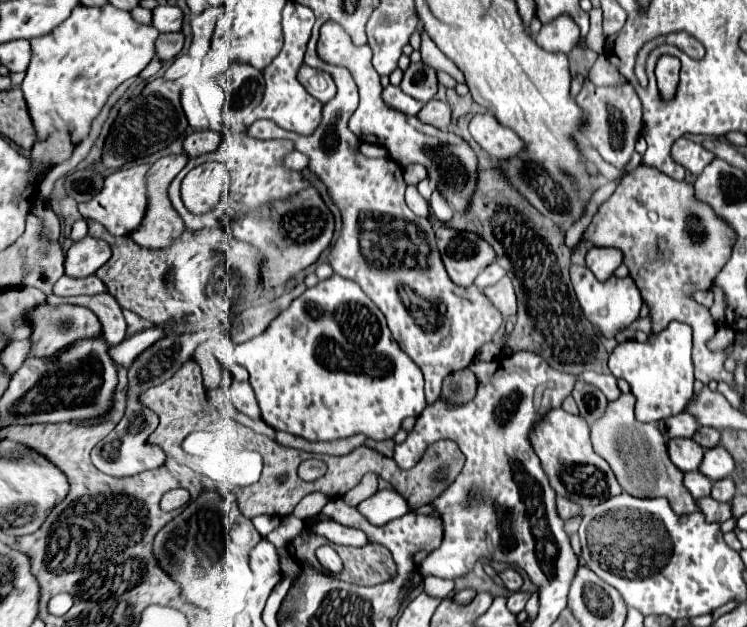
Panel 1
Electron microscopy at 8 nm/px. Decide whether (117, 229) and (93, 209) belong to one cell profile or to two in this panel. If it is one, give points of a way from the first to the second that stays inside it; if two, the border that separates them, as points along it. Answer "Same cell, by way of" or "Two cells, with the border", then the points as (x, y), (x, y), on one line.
Same cell, by way of (116, 230)

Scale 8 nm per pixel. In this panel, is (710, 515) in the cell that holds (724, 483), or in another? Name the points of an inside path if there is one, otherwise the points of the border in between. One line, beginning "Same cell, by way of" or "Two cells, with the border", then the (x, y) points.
Two cells, with the border (710, 496), (711, 498), (713, 498), (713, 500), (716, 500), (717, 502), (729, 503)

